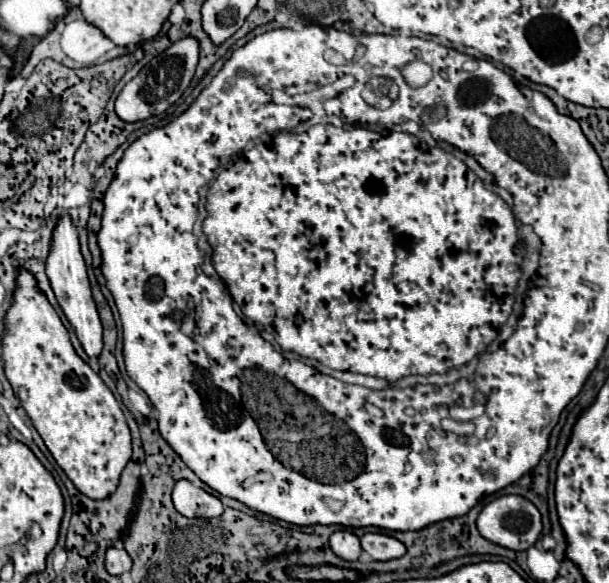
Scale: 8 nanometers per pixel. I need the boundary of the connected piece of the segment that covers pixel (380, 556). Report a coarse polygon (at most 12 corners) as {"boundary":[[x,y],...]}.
{"boundary":[[365,534],[361,546],[375,560],[393,560],[405,554],[397,538]]}

